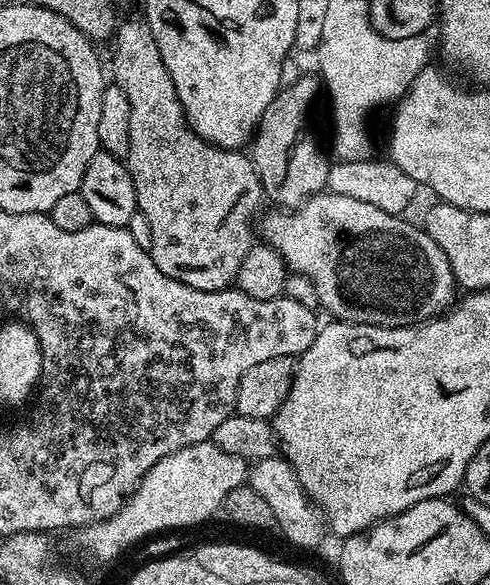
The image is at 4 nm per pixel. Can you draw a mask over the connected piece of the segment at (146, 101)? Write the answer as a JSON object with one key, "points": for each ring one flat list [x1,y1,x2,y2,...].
{"points":[[145,19,126,20,117,25,116,31,112,37,114,44,114,76,113,83,118,84,128,96,128,154,124,157,124,163,130,169,132,186,136,186,136,202,138,211,148,218,148,224,152,226,152,242,148,249,152,262,160,266,168,278,172,278,181,284,192,286,198,292,221,292,229,289,237,281,240,264,244,262,244,256,256,242,256,221,259,219,260,211,258,207,264,201,262,191,262,179,258,177,258,172,254,168,254,161,245,151,232,148,218,148,214,144,208,144,200,139,190,128,190,123,186,121,184,110,180,106,180,98,176,94,176,86,172,86,172,78,164,66,164,58,160,58,160,46,156,46,156,38,152,38,152,30]]}

